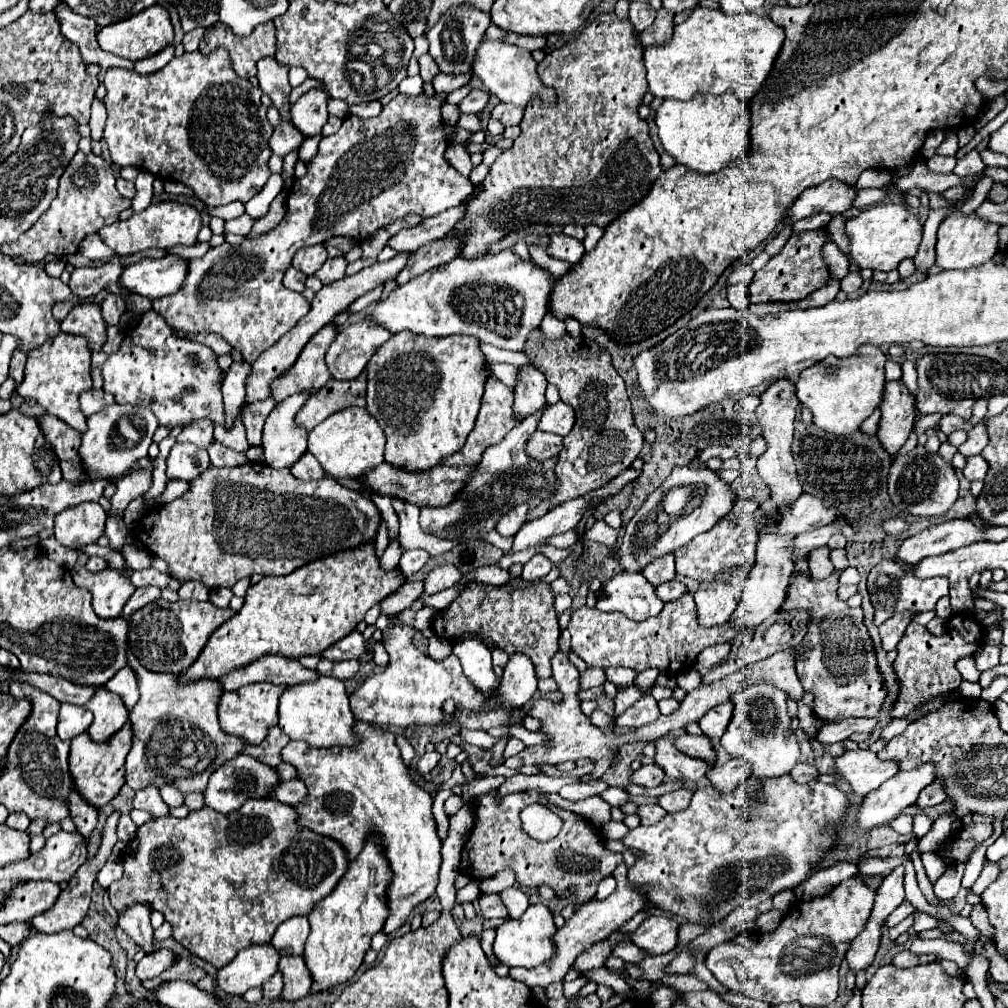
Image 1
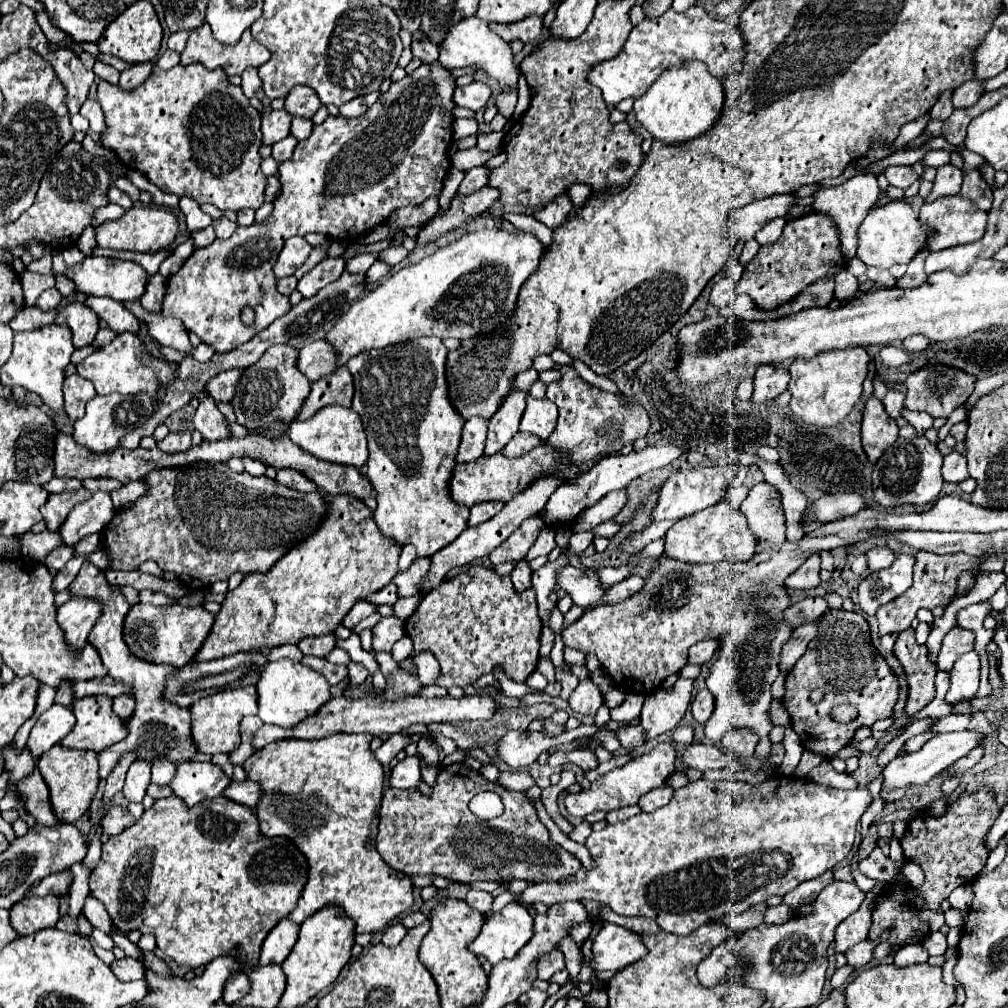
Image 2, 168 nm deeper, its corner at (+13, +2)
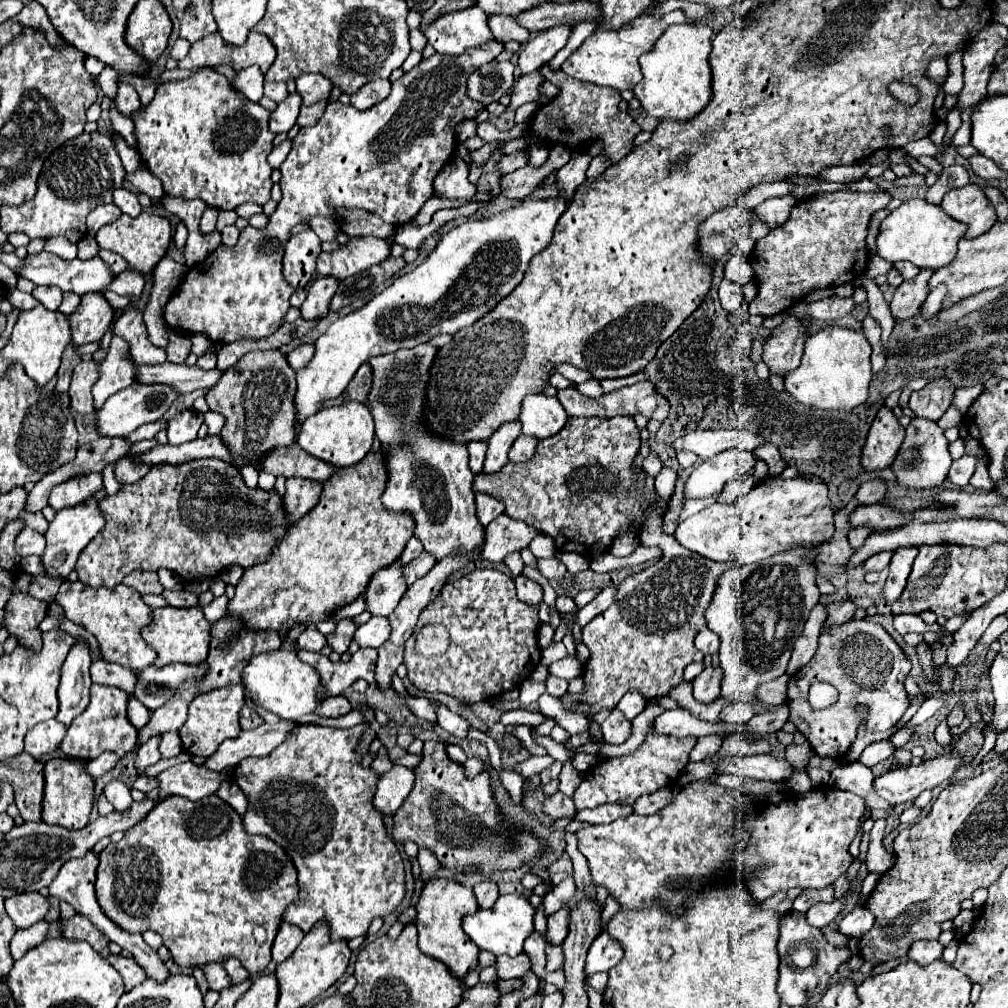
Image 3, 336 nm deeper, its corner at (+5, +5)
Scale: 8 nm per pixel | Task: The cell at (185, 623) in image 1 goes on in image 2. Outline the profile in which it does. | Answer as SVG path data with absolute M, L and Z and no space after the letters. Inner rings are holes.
M139 603L139 605L133 605L129 615L125 617L123 637L135 657L145 659L149 663L173 665L179 669L197 655L197 651L201 649L203 641L211 631L213 621L215 621L215 615L207 613L201 605L199 607L183 607L183 605L155 607L155 605Z

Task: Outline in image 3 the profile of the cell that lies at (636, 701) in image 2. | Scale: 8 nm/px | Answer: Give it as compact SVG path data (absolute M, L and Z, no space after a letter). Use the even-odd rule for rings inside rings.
M627 692L627 694L621 698L621 702L617 704L617 708L619 708L629 720L633 720L633 718L637 718L637 716L645 710L645 704L647 704L647 700L645 700L639 692Z

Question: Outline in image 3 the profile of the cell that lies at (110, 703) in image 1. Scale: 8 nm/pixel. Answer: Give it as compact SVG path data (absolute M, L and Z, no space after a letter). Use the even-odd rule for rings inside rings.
M95 684L91 688L91 702L85 708L83 714L77 716L77 720L71 722L69 732L61 744L61 750L71 758L97 758L99 754L113 750L119 756L125 756L125 752L135 748L137 742L137 728L127 718L127 702L129 694L115 686L101 686Z

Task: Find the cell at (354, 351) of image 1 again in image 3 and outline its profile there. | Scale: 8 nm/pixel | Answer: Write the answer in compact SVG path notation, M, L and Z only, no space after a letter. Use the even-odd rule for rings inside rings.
M301 344L301 346L297 346L295 350L291 350L287 354L287 362L293 370L301 370L309 364L309 360L313 358L313 352L315 352L313 344Z

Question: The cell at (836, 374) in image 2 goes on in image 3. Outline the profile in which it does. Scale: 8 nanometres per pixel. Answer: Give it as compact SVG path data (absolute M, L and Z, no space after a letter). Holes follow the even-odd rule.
M827 326L825 330L807 338L805 354L801 358L799 368L789 372L789 376L785 376L785 390L797 402L805 406L813 406L821 410L851 410L867 400L867 390L871 382L871 360L869 358L871 358L871 344L861 332L839 328L839 326Z

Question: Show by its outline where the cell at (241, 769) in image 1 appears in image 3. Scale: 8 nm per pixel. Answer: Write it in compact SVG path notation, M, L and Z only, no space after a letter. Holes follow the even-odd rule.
M185 762L173 768L163 770L159 776L161 796L179 794L189 800L201 800L209 794L215 794L221 786L221 776L207 766L197 766L195 762Z

